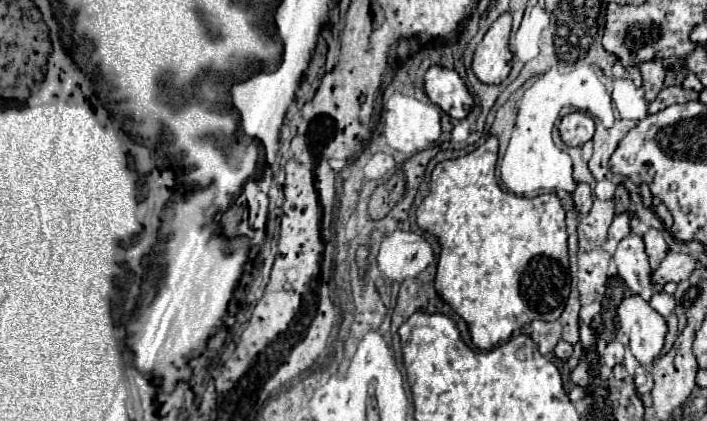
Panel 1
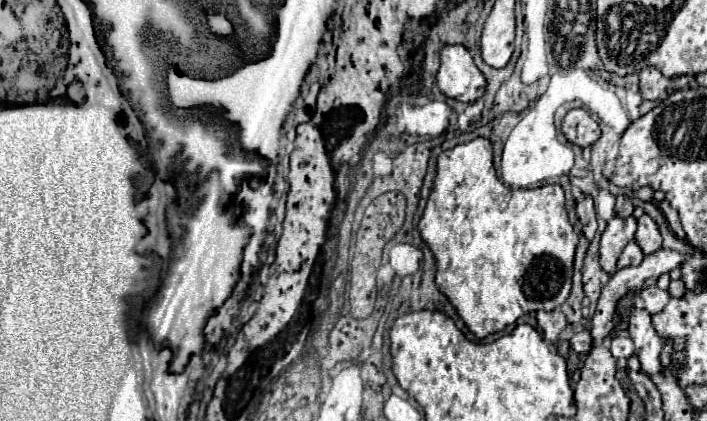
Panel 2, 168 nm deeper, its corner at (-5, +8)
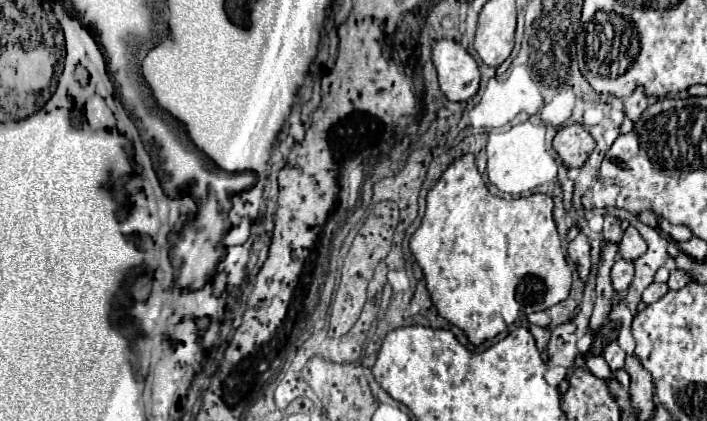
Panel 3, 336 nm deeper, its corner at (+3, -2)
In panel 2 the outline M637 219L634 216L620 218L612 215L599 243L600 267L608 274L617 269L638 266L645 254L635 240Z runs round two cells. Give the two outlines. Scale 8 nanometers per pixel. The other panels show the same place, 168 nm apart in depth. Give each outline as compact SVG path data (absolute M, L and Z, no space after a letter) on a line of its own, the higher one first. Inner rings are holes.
M612 215L607 220L599 243L599 261L600 267L608 274L616 273L620 253L630 240L635 239L636 229L637 219L632 215L628 218Z
M630 240L620 253L617 269L638 266L642 263L644 256L645 254L642 252L642 249L637 244L636 240Z

